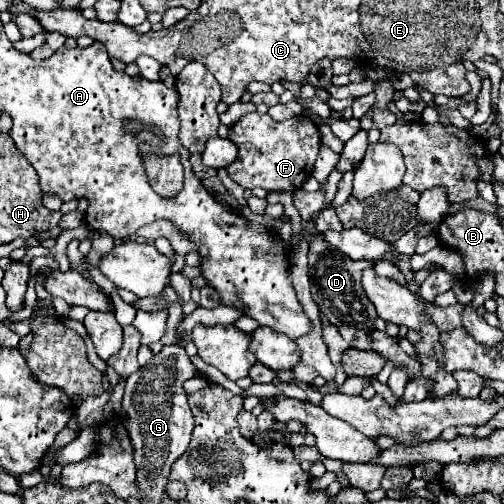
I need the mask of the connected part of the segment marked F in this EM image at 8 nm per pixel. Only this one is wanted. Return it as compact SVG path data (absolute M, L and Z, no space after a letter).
M243 114L233 126L229 126L229 140L237 146L239 154L237 160L225 170L231 180L249 190L255 186L261 186L269 192L299 190L313 172L313 164L319 154L317 124L303 114L285 122L275 122L269 114Z

